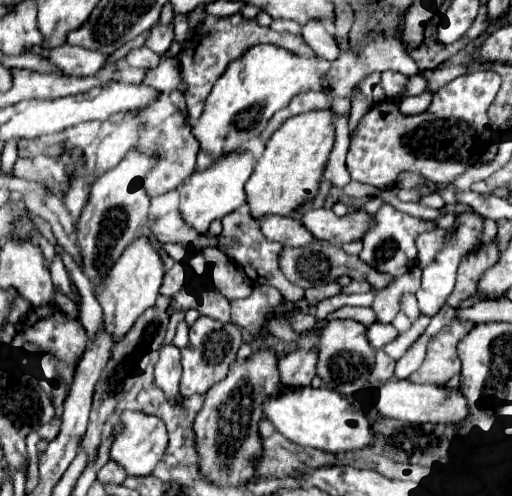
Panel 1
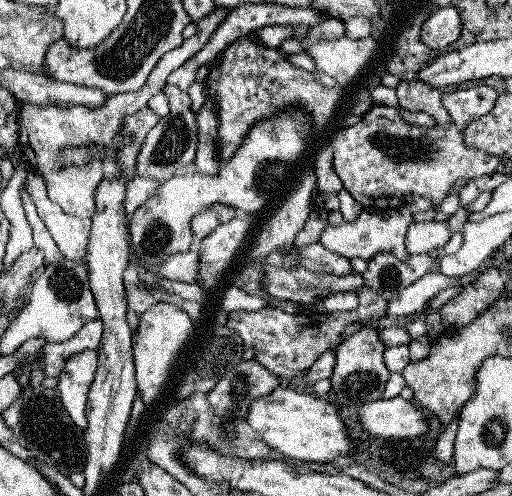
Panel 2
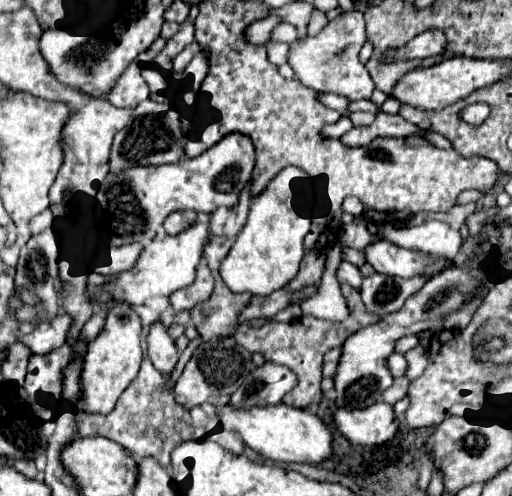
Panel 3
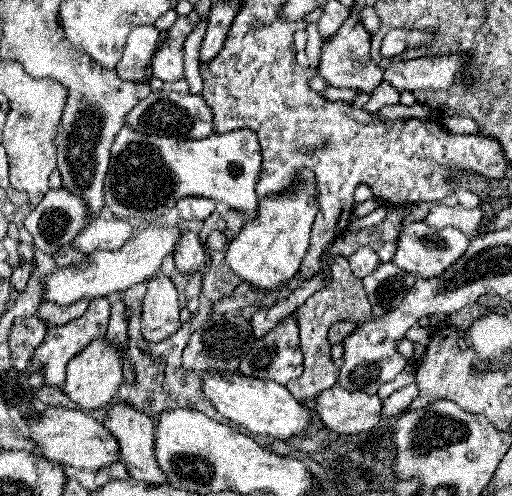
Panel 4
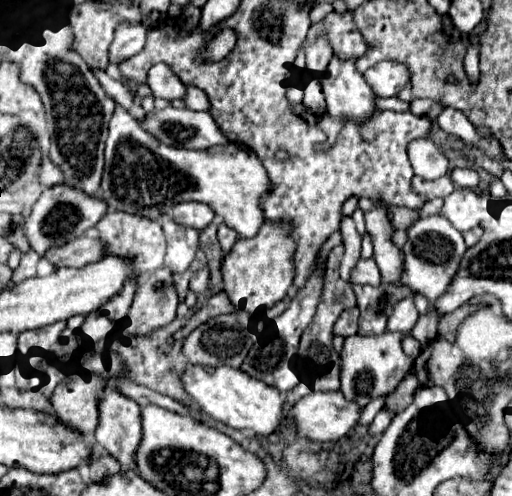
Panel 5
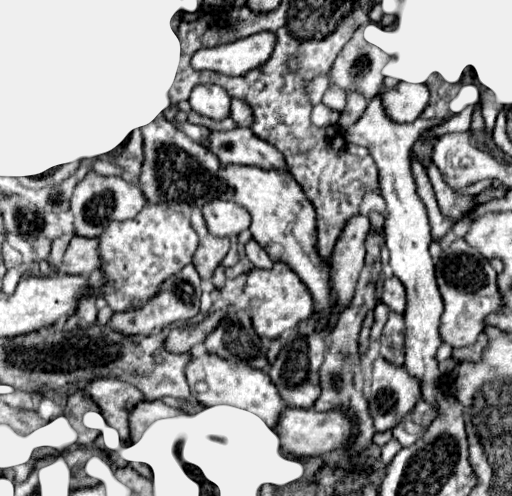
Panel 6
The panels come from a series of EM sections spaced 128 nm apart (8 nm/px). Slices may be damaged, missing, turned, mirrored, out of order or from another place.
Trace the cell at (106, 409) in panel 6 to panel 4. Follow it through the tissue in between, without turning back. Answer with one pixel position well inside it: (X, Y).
(137, 434)

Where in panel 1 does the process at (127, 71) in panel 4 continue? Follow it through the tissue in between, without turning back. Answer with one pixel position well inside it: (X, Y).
(168, 78)

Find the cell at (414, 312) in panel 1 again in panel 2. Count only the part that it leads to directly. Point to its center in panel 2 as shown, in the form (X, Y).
(420, 347)

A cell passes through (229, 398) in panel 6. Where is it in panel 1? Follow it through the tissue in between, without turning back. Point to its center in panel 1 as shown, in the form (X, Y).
(313, 418)

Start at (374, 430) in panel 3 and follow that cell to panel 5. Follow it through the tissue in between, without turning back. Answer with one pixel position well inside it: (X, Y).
(322, 416)

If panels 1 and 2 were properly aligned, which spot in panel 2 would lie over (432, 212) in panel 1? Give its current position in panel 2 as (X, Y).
(431, 228)

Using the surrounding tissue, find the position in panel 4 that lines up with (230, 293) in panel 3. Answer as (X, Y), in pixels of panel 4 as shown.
(234, 275)

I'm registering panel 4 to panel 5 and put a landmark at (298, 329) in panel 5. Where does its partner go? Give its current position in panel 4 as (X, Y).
(302, 324)

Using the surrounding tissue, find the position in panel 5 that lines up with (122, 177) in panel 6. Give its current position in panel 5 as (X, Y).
(93, 175)

